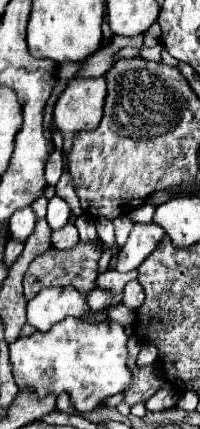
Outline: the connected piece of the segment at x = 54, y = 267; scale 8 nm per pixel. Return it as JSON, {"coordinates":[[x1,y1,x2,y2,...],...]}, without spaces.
{"coordinates":[[78,243,76,247,68,251,58,251,58,249,48,249,40,257,36,257,26,275,24,275,24,293,28,293,28,299,32,299,42,287,52,287,52,285,70,285,78,289,80,293,90,293,96,287,96,277,98,277,98,261,102,255,102,247,96,247,92,243]]}

